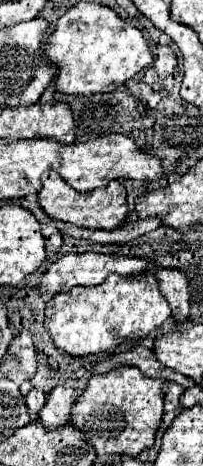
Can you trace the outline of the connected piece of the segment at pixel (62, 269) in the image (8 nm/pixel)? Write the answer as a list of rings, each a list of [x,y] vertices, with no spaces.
[[[71,253],[49,265],[47,273],[43,273],[43,283],[41,291],[49,293],[59,293],[59,291],[69,291],[75,285],[91,287],[91,285],[101,285],[111,273],[119,275],[139,275],[143,271],[151,269],[149,259],[139,259],[139,257],[127,257],[127,255],[99,255],[99,253]]]

